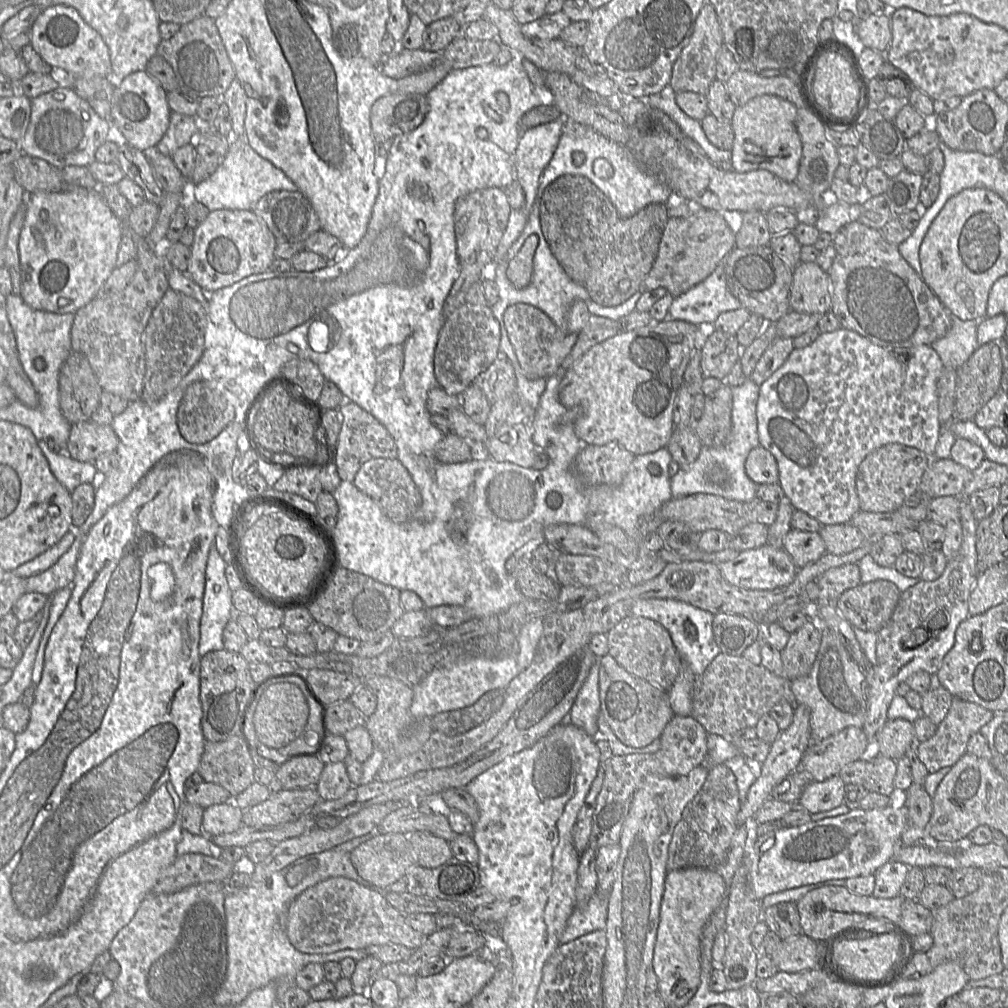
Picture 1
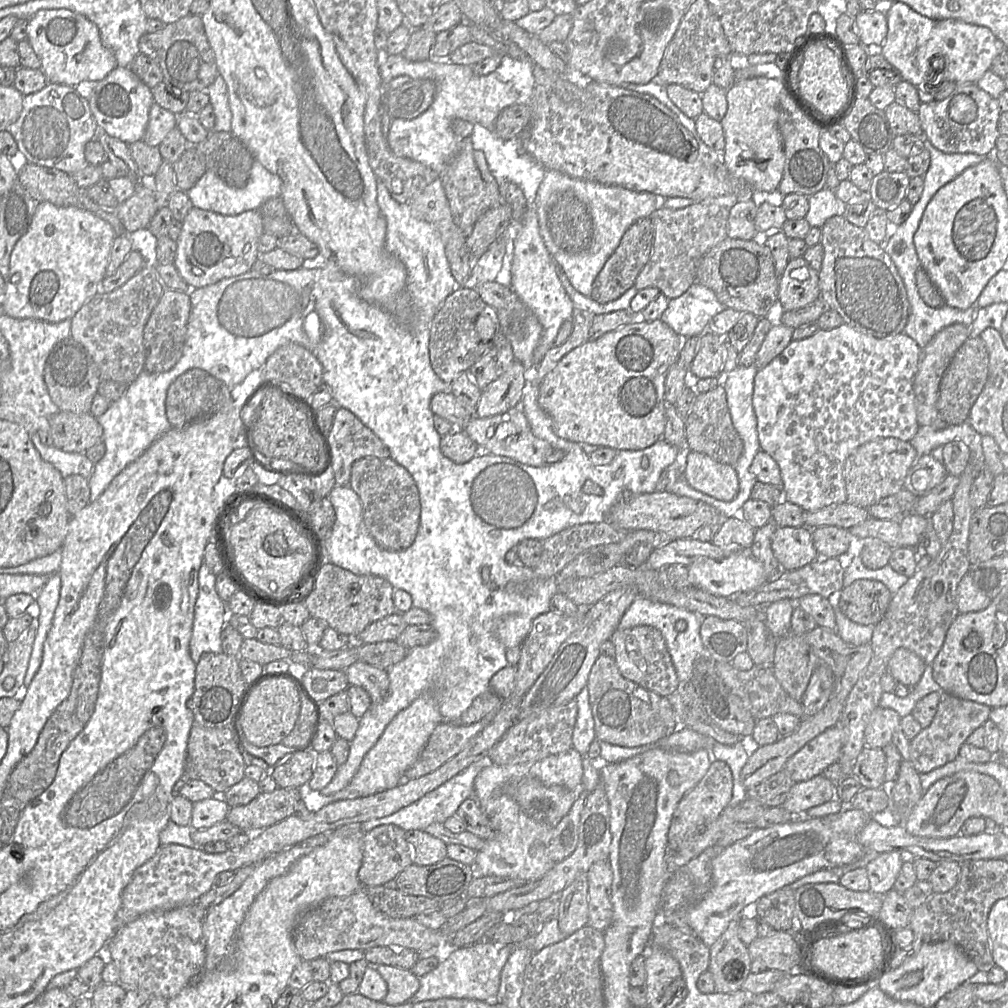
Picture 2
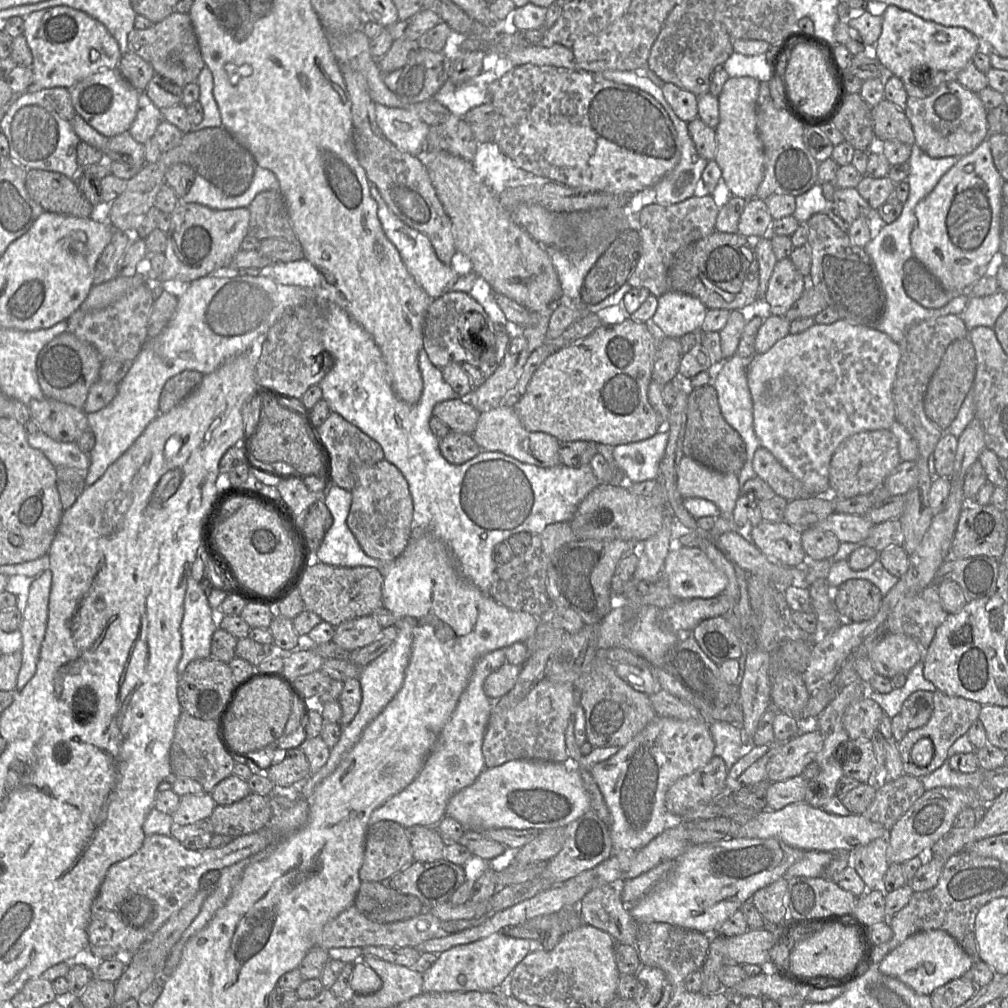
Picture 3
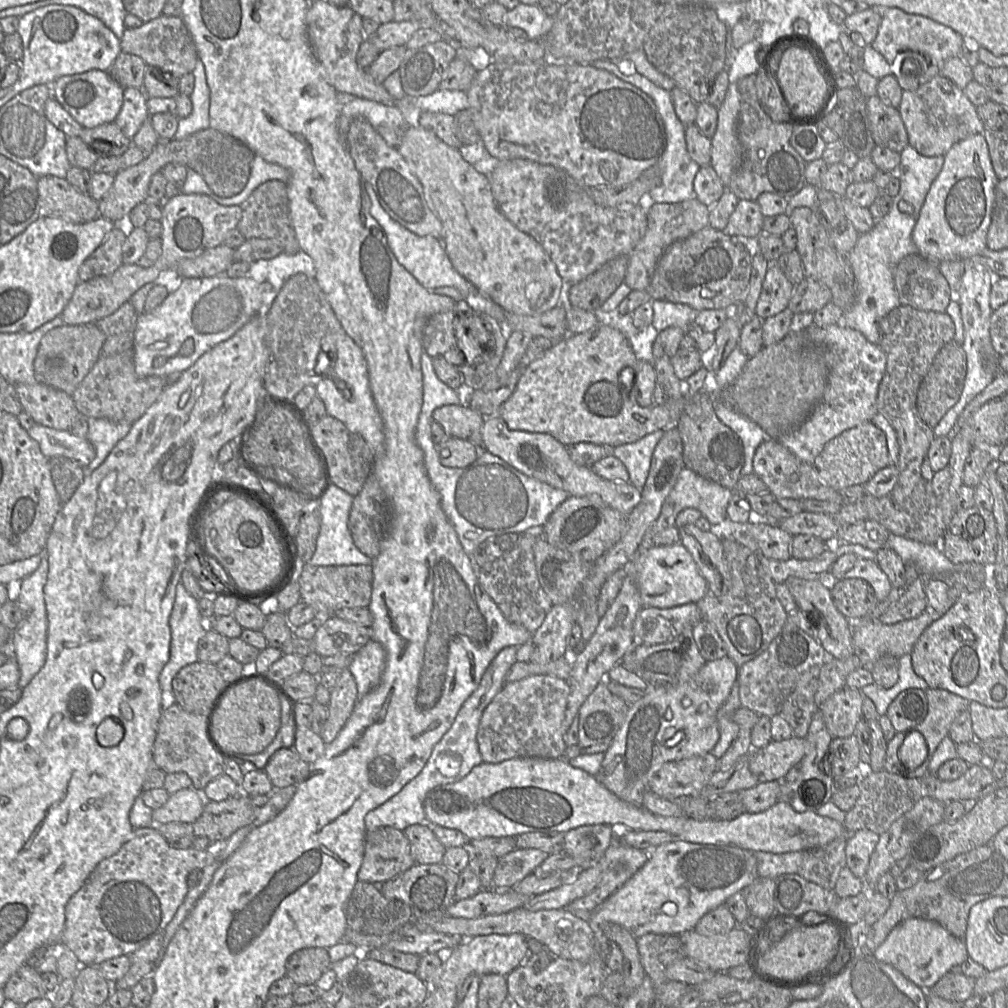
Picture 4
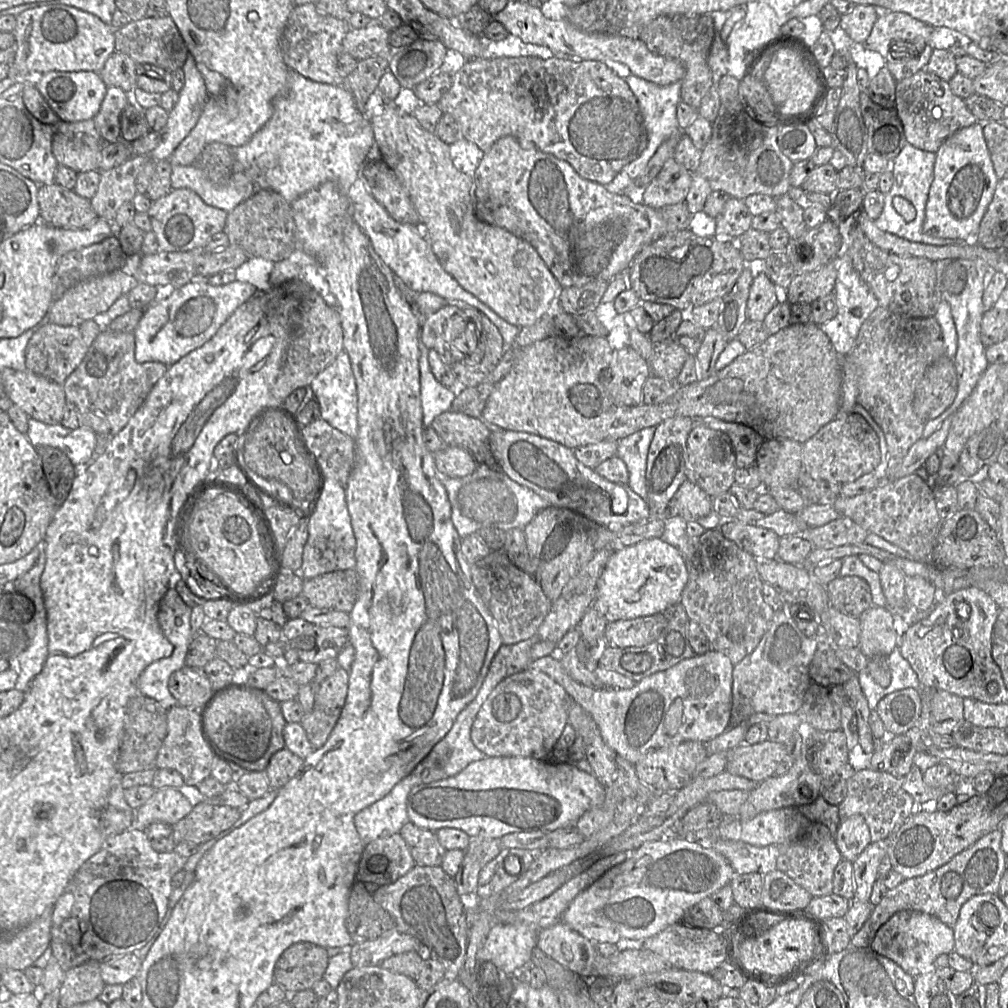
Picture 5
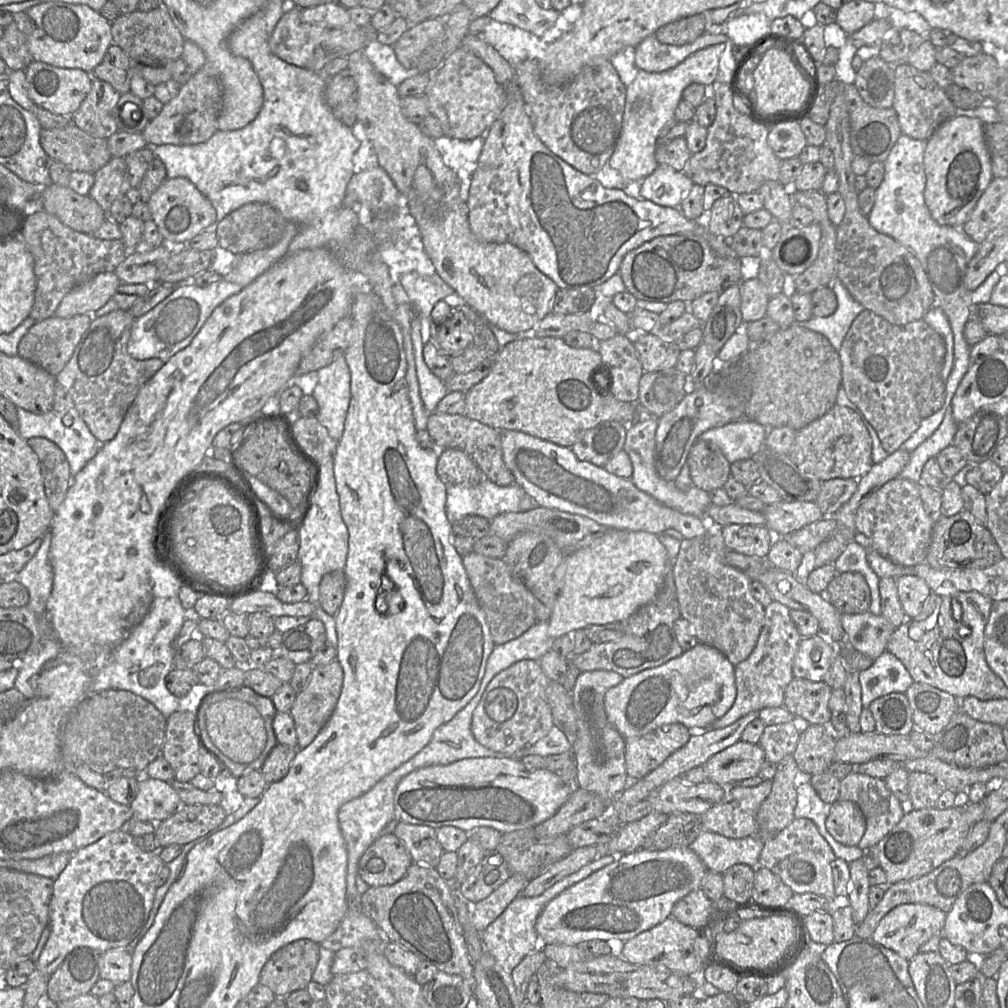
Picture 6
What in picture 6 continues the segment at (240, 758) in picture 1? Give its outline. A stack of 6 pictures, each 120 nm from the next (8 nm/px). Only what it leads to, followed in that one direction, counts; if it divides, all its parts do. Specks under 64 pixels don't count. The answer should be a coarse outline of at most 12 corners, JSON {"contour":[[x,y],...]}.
{"contour":[[187,708],[166,719],[161,756],[175,779],[200,773],[201,741]]}

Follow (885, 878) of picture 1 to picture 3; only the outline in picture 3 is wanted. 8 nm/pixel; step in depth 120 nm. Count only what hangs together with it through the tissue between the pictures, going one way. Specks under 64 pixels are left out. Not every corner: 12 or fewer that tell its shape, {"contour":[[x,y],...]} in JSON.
{"contour":[[886,838],[850,851],[868,890],[884,890]]}

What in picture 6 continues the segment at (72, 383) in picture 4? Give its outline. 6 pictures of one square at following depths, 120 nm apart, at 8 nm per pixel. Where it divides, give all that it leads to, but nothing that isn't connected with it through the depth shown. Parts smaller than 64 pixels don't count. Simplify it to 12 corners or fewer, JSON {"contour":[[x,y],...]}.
{"contour":[[94,317],[34,324],[18,355],[57,376]]}

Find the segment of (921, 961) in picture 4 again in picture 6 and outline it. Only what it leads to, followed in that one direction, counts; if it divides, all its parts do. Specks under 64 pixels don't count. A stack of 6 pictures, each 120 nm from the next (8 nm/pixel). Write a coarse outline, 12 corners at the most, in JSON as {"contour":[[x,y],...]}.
{"contour":[[922,903],[898,905],[872,939],[909,961],[946,914]]}

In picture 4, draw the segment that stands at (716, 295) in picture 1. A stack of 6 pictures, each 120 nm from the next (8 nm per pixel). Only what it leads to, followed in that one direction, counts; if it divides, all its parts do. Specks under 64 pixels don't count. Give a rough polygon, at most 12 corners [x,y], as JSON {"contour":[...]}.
{"contour":[[651,300],[652,325],[686,329],[696,311],[685,304]]}

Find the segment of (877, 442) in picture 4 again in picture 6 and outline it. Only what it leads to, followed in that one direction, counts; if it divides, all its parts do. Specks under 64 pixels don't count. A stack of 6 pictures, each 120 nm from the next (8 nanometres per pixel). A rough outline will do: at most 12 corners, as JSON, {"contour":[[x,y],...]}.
{"contour":[[835,404],[795,433],[788,453],[821,481],[859,479],[872,439]]}

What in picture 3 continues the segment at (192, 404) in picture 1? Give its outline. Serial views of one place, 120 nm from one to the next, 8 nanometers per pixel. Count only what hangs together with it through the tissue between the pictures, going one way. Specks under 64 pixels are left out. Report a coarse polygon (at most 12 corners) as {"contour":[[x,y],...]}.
{"contour":[[184,370],[163,386],[159,411],[167,413],[186,398],[204,374]]}

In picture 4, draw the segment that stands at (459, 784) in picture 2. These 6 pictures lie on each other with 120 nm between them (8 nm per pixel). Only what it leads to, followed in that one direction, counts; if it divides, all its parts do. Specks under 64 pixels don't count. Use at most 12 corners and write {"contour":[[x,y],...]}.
{"contour":[[519,646],[501,650],[421,772],[369,811],[367,831],[426,823],[432,789],[483,762],[477,731]]}

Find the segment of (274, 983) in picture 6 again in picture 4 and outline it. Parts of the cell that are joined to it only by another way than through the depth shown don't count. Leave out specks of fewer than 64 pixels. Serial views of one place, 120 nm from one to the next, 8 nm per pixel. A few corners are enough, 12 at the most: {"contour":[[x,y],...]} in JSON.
{"contour":[[326,948],[290,955],[286,976],[296,986],[315,984],[331,966]]}

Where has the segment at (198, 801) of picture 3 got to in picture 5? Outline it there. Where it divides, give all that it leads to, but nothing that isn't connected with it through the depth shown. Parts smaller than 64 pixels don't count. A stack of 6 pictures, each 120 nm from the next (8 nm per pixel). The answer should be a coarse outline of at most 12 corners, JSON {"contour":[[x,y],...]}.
{"contour":[[159,788],[134,810],[132,828],[173,825],[192,803],[180,788]]}

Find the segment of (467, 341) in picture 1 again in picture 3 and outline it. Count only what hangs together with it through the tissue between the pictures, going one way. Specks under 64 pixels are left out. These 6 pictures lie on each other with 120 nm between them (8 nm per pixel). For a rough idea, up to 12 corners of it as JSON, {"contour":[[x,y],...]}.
{"contour":[[469,293],[432,300],[423,349],[440,369],[480,360],[465,347],[484,308]]}

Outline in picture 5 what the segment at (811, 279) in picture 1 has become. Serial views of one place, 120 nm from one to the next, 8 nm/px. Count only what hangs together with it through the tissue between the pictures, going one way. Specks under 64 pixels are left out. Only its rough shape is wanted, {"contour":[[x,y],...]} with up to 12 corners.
{"contour":[[763,271],[755,275],[747,317],[763,321],[782,292]]}

